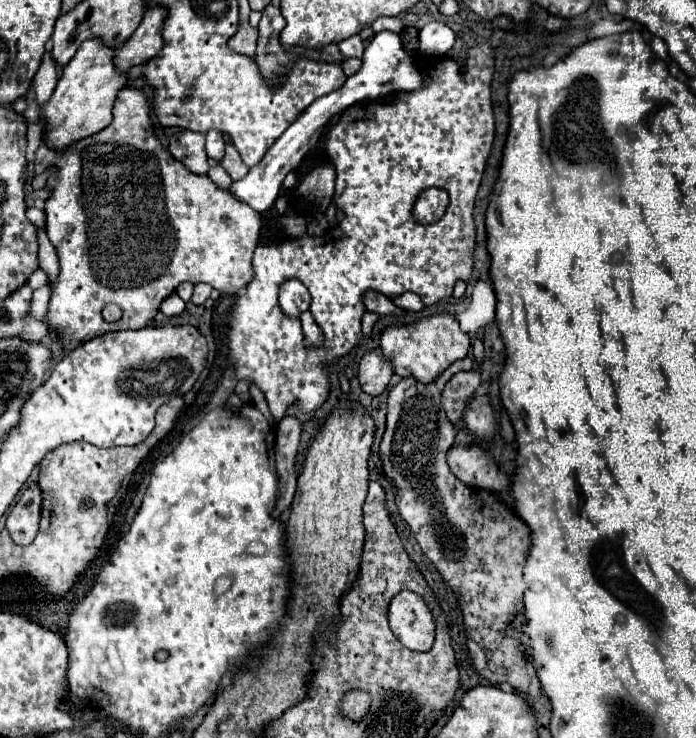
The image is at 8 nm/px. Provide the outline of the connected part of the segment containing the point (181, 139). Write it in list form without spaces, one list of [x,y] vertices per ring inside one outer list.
[[[182,130],[178,134],[172,134],[168,150],[190,172],[196,172],[196,174],[208,172],[208,156],[206,156],[206,150],[204,150],[204,134],[190,132],[190,130]]]

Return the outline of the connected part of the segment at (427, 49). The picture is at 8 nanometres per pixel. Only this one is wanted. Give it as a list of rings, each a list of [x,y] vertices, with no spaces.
[[[428,22],[422,30],[422,44],[420,44],[420,52],[428,54],[428,56],[444,56],[456,42],[454,32],[442,24],[442,22]]]

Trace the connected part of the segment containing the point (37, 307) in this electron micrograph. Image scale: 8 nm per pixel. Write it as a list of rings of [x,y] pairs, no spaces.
[[[40,286],[38,290],[34,290],[32,316],[36,316],[36,320],[44,320],[48,312],[48,300],[50,300],[50,286]]]

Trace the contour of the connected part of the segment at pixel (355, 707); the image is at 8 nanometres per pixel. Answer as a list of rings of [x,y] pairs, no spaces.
[[[348,690],[340,700],[338,712],[352,722],[360,722],[370,712],[370,702],[372,702],[372,698],[370,698],[368,692]]]

